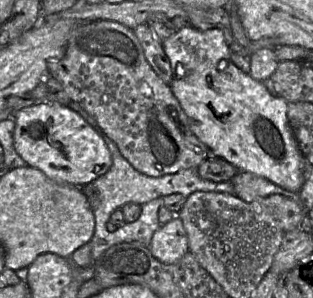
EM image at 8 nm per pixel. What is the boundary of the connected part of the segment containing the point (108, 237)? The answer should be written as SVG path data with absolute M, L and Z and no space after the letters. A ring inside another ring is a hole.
M72 101L68 104L68 108L80 114L96 130L96 132L104 139L112 156L112 166L105 174L98 177L93 182L79 187L82 188L83 193L88 198L90 208L95 217L94 235L89 242L92 246L93 262L109 247L115 244L138 242L145 247L149 247L154 232L161 226L158 212L163 205L163 202L159 197L174 193L188 197L190 194L197 191L235 194L230 181L212 182L204 180L199 176L197 169L194 168L188 168L174 174L166 174L158 177L140 173L122 156L116 144L104 133L99 125L96 124L94 118L82 109L80 104ZM130 202L142 206L140 217L134 222L124 224L114 232L109 231L107 229L107 223L110 221L111 214Z

